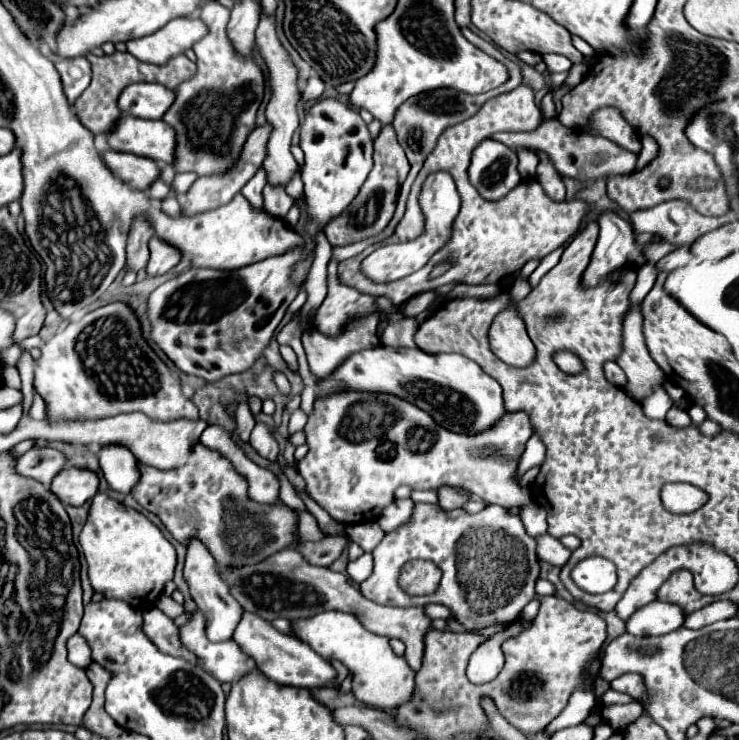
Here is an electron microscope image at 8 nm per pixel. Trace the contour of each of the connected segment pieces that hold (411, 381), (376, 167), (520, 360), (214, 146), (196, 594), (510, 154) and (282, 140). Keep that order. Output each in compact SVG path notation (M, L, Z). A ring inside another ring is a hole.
M375 346L351 354L327 380L317 382L319 394L335 390L373 390L397 394L421 410L427 410L435 422L457 434L479 434L495 426L505 414L501 386L477 362L461 354L425 354L419 348Z
M383 126L381 128L381 134L375 140L373 162L375 162L373 164L373 170L369 172L369 176L367 176L361 192L353 200L353 204L335 222L331 222L331 226L325 228L325 236L331 242L331 246L351 244L351 242L359 242L363 238L375 236L393 218L393 212L395 212L395 206L397 206L399 188L405 182L407 172L409 172L409 162L407 162L405 150L399 146L393 126Z
M515 306L501 310L489 332L491 348L497 358L511 366L529 366L535 358L535 346L525 330L525 322Z
M209 2L203 6L201 10L201 20L207 24L209 34L197 42L193 46L195 54L197 54L197 72L193 78L185 80L179 88L177 88L177 98L175 98L175 106L169 108L169 112L163 116L163 120L167 124L171 124L177 132L177 160L175 160L175 168L177 172L197 172L199 176L205 174L219 174L229 170L243 148L243 142L247 140L249 132L255 126L255 114L257 108L263 100L263 90L265 90L265 76L259 70L259 66L253 62L253 58L241 58L227 36L227 22L229 22L229 10L217 2Z
M191 542L189 548L187 548L183 576L185 576L187 584L189 584L193 600L197 602L197 608L207 618L207 638L211 642L223 642L223 640L231 638L233 630L235 630L235 626L237 626L237 622L241 618L243 608L239 606L239 602L235 602L235 598L231 598L231 592L227 590L227 582L223 582L223 578L219 578L215 558L199 542Z
M483 140L473 152L469 180L489 202L505 198L521 182L517 172L517 152L497 140Z
M261 10L261 26L257 28L257 50L263 56L267 64L267 82L271 88L271 98L265 108L267 122L271 124L271 134L267 142L267 156L263 162L263 170L267 174L267 184L271 186L287 186L289 180L299 172L299 164L295 162L291 154L291 136L299 128L299 114L297 114L297 102L299 102L299 86L297 86L297 66L291 60L291 54L281 44L281 38L277 34L277 16L275 14L263 14Z

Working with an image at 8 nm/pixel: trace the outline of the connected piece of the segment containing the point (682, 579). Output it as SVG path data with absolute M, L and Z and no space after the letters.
M675 570L669 580L659 590L659 600L673 602L685 610L685 614L691 614L697 608L703 608L719 596L705 596L693 586L693 576L689 570Z

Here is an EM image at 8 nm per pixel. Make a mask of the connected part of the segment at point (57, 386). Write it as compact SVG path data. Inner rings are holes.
M111 302L89 312L79 322L71 322L65 330L43 344L35 370L35 390L45 400L51 420L95 420L109 414L145 412L155 420L197 418L197 406L183 396L183 386L173 370L141 336L141 322L135 310L125 302Z

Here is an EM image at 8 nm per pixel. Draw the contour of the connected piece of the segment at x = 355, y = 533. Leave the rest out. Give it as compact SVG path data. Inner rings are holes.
M365 522L365 524L347 526L347 536L353 542L357 542L365 552L371 552L383 540L385 532L379 528L377 522Z

